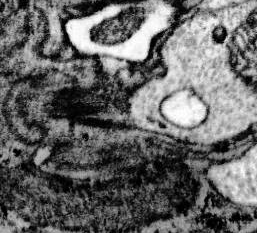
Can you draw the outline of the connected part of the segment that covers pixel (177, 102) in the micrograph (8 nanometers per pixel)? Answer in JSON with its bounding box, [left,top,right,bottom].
[162,89,208,129]

